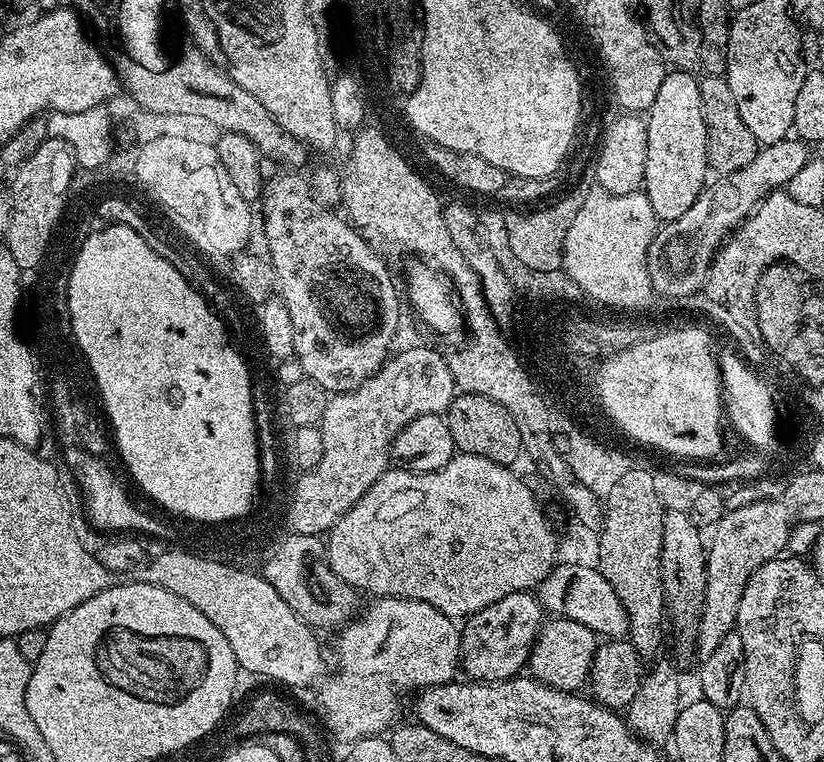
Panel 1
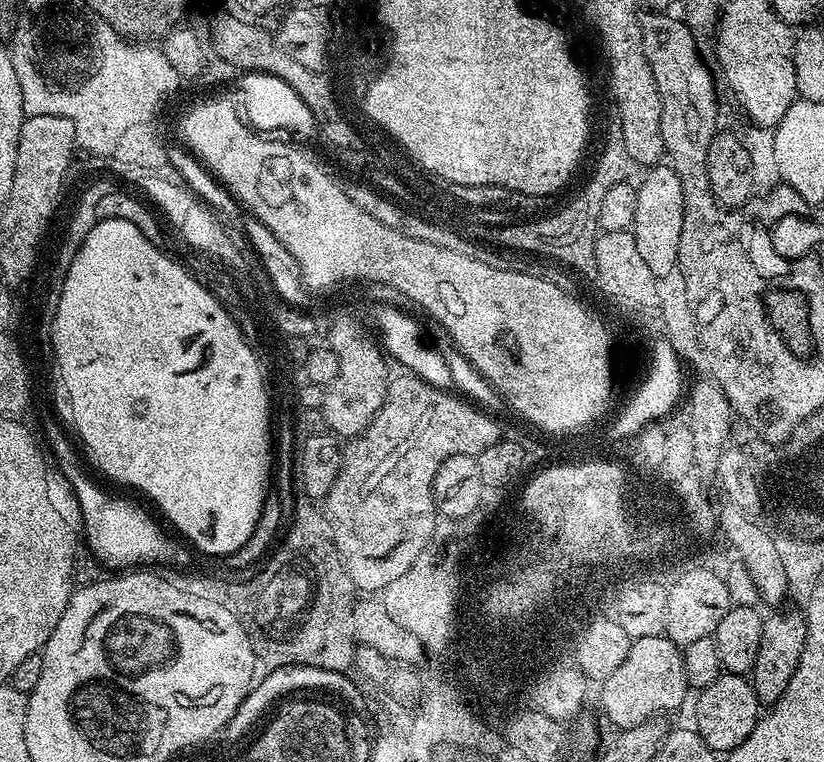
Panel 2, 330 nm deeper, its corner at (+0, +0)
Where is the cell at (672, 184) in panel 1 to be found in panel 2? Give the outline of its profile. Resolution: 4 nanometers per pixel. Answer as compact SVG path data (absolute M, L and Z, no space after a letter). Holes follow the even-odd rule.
M667 163L649 167L644 181L636 188L634 222L630 229L638 251L646 261L646 270L657 277L671 277L677 271L678 238L682 238L684 191L678 174Z

